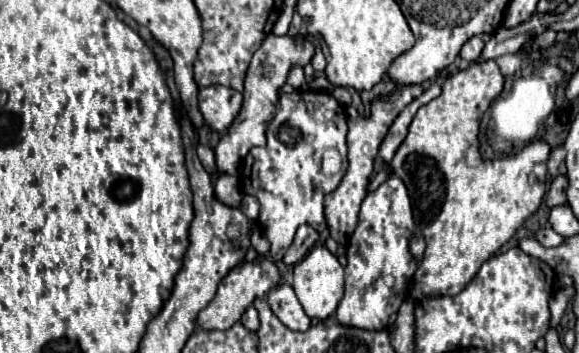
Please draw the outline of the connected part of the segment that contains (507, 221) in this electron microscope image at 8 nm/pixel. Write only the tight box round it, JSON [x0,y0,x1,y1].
[389,59,551,297]

